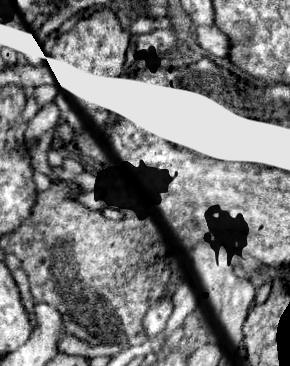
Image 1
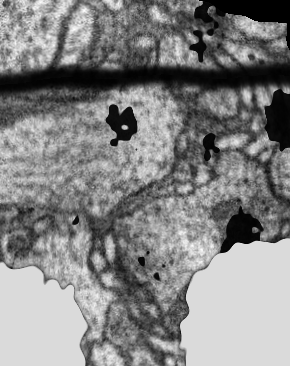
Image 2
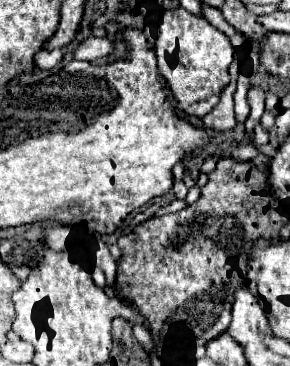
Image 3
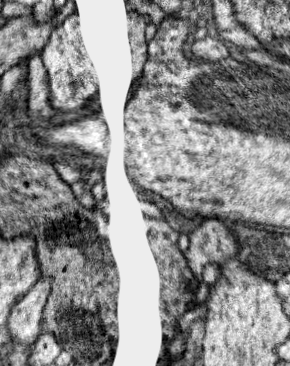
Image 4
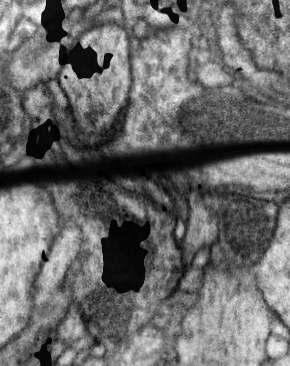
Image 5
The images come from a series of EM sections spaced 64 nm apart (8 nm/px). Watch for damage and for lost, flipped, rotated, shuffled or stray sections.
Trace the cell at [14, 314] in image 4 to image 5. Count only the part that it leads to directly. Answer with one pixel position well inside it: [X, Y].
[68, 245]

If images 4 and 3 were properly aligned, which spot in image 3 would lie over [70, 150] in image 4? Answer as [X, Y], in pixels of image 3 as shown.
[201, 151]

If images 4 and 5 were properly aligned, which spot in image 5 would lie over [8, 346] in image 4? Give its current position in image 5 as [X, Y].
[29, 335]

